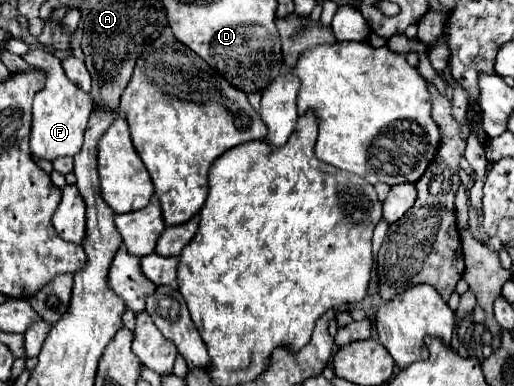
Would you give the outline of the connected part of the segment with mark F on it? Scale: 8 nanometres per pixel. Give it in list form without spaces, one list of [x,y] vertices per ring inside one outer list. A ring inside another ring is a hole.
[[[31,48],[27,54],[23,54],[23,60],[27,64],[39,66],[47,72],[47,84],[41,92],[35,94],[33,102],[33,126],[31,126],[31,154],[35,158],[45,158],[53,162],[59,156],[75,156],[81,152],[83,144],[83,132],[89,120],[89,114],[93,110],[93,100],[87,92],[77,88],[63,72],[61,60],[55,58],[51,52],[41,48]]]

